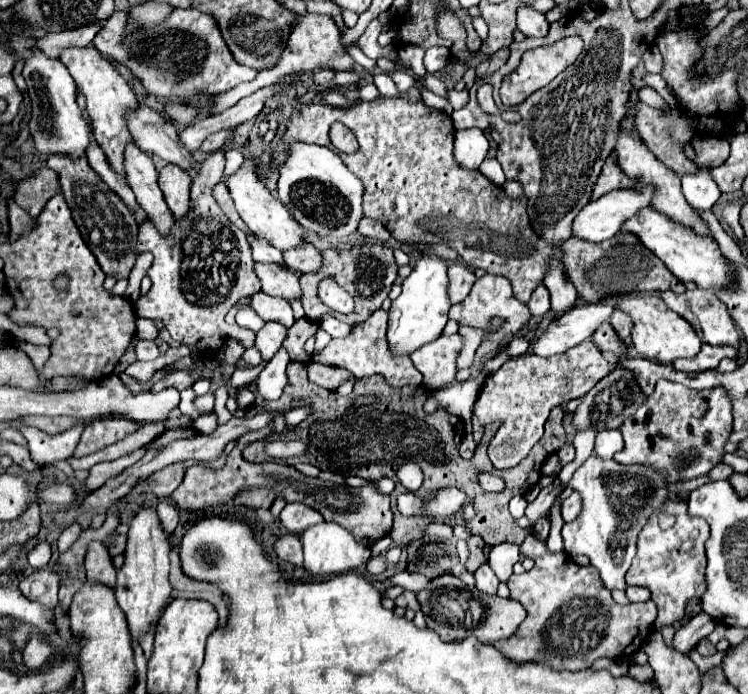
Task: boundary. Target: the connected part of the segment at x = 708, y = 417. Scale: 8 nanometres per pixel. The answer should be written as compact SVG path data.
M660 379L654 393L646 397L646 403L622 423L620 433L624 437L624 449L614 455L614 461L654 467L666 475L666 483L690 481L708 475L712 467L722 463L726 455L724 445L732 433L732 403L724 387L694 391Z

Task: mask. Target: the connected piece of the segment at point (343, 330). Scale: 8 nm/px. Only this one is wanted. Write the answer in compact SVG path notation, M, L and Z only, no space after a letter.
M324 315L322 319L320 319L320 327L322 329L326 329L332 337L344 337L344 335L348 335L350 333L350 325L346 325L342 321L338 321L336 317L332 317L332 315Z

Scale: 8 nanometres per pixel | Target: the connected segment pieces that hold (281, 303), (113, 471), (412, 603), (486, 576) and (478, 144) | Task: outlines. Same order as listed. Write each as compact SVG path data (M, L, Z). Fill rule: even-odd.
M258 291L256 295L252 295L252 309L268 323L268 321L276 321L284 327L292 327L294 325L294 311L290 307L290 303L286 299L280 297L270 297L264 295L262 291Z
M142 447L116 460L97 463L89 470L89 476L85 481L86 488L91 491L100 488L108 479L139 461L146 451L147 449Z
M404 591L400 597L396 597L396 607L404 607L404 609L412 609L412 611L420 611L420 605L414 597L412 591Z
M482 565L476 573L476 589L486 593L486 595L496 595L498 591L498 577L494 575L494 571L490 569L490 565Z
M480 129L456 131L454 159L464 169L478 169L488 153L488 139Z

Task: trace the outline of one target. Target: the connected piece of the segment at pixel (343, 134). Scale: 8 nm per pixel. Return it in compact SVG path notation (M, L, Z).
M332 123L330 139L332 139L332 145L342 153L358 151L358 141L356 141L354 133L344 123Z

